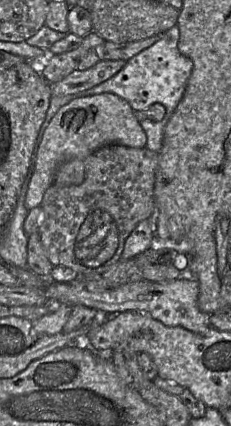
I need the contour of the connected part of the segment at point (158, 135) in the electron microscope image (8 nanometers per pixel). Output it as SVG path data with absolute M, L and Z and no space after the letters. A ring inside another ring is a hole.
M176 24L163 33L161 38L153 45L127 60L124 67L108 80L76 95L52 96L46 112L46 118L36 138L36 150L42 140L44 131L62 106L77 96L113 93L126 100L134 111L146 111L156 103L164 106L165 113L162 120L156 122L146 119L139 122L147 137L145 147L151 151L159 152L163 144L165 126L183 97L188 78L193 68L192 60L179 52L177 47L178 39L179 27Z

